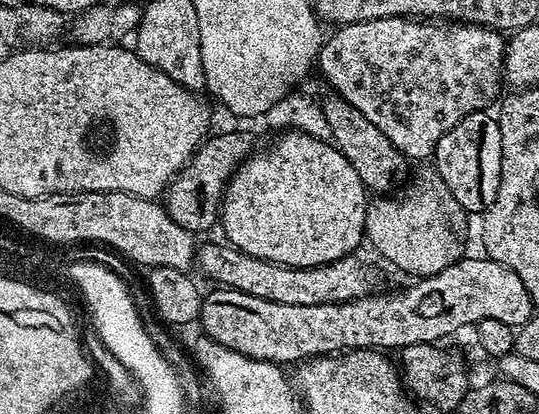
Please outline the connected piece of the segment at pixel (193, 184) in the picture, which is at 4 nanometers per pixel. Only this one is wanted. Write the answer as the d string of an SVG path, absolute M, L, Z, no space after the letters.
M246 130L216 134L209 135L199 146L190 164L170 182L162 198L162 203L172 220L193 234L200 234L217 225L226 183L255 149L254 136Z

